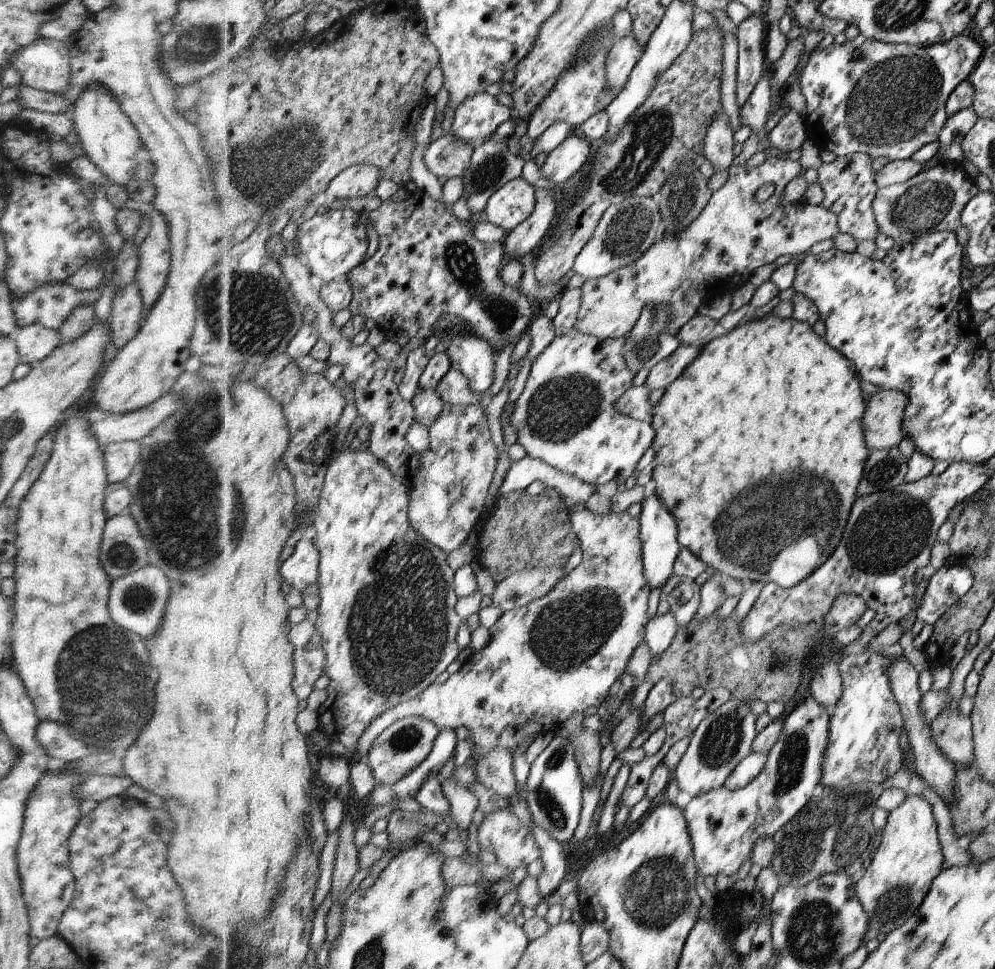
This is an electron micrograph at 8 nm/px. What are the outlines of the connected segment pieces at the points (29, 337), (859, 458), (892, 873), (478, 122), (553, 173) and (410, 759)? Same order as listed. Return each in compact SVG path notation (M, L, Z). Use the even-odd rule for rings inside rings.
M32 323L22 328L15 343L21 358L20 363L34 366L61 344L60 333L56 329L47 329L45 326Z
M768 314L734 327L725 335L712 336L684 372L665 388L662 398L654 407L652 419L652 426L655 429L656 467L653 468L652 478L655 482L655 494L678 523L677 539L681 548L691 550L706 566L714 568L722 576L736 578L738 581L766 580L770 562L780 554L782 548L786 548L788 544L796 542L802 536L816 538L822 552L822 560L818 564L826 562L842 540L843 530L847 526L846 520L854 508L857 486L870 453L866 435L863 433L863 414L866 410L867 404L864 404L862 398L855 363L847 355L840 354L835 347L826 344L824 336L816 334L808 323L800 322L793 316L783 319Z
M908 795L904 804L889 814L886 826L879 833L875 857L855 886L856 896L870 918L870 927L883 937L904 924L918 912L932 881L942 870L943 849L934 808L927 799Z
M487 91L470 95L456 110L452 132L476 147L488 140L496 128L512 118L511 109L498 103Z
M572 131L545 158L544 165L538 170L538 175L548 177L556 184L565 183L574 173L588 164L593 146L594 144Z
M408 717L390 726L376 740L369 754L369 763L374 771L374 779L378 784L398 785L407 776L415 772L428 760L436 748L436 741L441 735L441 728L428 718Z

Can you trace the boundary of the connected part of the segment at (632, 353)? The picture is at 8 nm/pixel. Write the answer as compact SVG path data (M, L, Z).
M658 303L646 306L640 316L635 328L627 336L626 363L631 367L633 373L642 368L650 370L655 364L670 356L680 345L677 332L668 332L665 328L673 322L673 310L670 303Z

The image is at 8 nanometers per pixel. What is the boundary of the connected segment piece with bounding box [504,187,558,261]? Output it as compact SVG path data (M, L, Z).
M537 188L536 208L524 222L507 233L504 238L504 246L509 258L519 261L524 254L534 254L550 232L557 216L556 203L550 189Z

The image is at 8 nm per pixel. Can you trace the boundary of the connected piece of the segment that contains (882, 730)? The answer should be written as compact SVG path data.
M864 651L862 654L846 656L838 665L842 681L840 701L834 707L835 712L830 716L830 744L823 760L823 778L820 783L831 789L846 789L861 782L888 783L902 766L902 748L898 744L902 732L902 715L900 705L896 702L891 689L891 679L888 678L887 668L893 658L880 655L880 651Z

